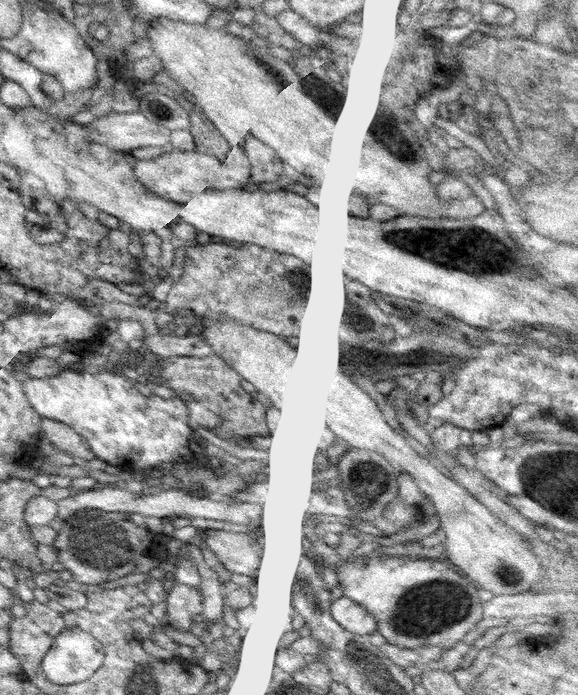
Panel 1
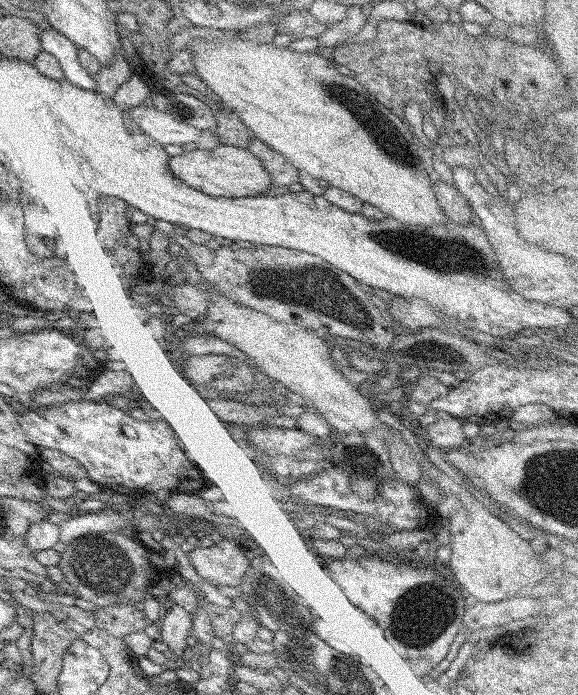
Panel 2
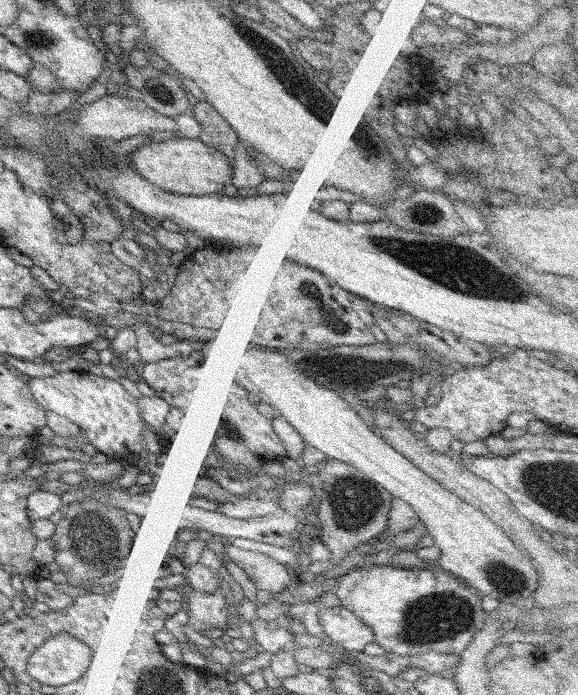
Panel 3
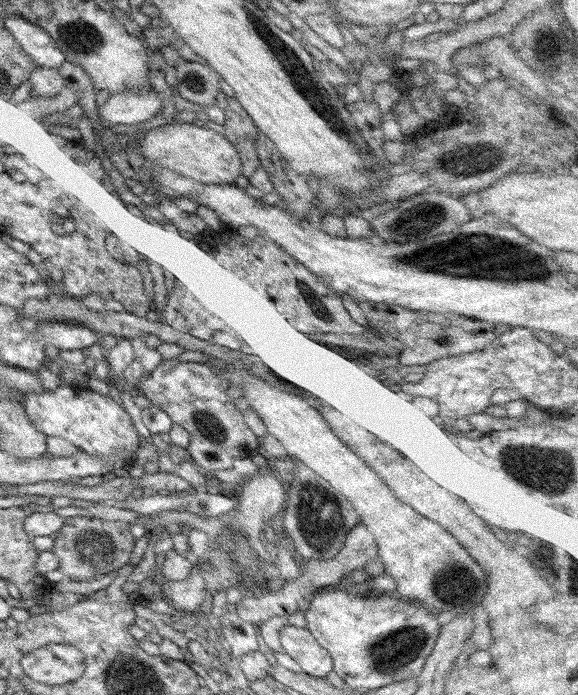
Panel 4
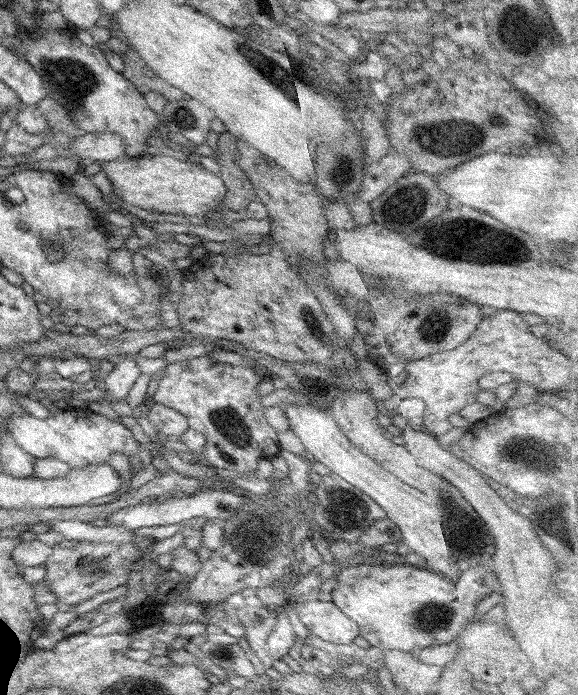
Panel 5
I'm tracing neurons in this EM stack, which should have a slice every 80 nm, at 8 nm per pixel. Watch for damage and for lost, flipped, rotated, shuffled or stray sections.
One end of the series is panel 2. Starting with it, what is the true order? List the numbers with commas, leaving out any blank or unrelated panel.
2, 1, 3, 4, 5

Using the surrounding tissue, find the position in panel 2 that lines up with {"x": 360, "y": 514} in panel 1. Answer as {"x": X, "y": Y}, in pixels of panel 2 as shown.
{"x": 356, "y": 506}

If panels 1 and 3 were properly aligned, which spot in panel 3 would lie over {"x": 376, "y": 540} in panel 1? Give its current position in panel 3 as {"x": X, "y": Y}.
{"x": 368, "y": 553}

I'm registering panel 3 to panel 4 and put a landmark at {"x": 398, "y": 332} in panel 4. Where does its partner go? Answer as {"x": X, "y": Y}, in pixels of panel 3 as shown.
{"x": 405, "y": 344}

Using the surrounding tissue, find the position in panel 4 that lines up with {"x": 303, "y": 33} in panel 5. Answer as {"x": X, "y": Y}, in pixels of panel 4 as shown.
{"x": 308, "y": 49}

